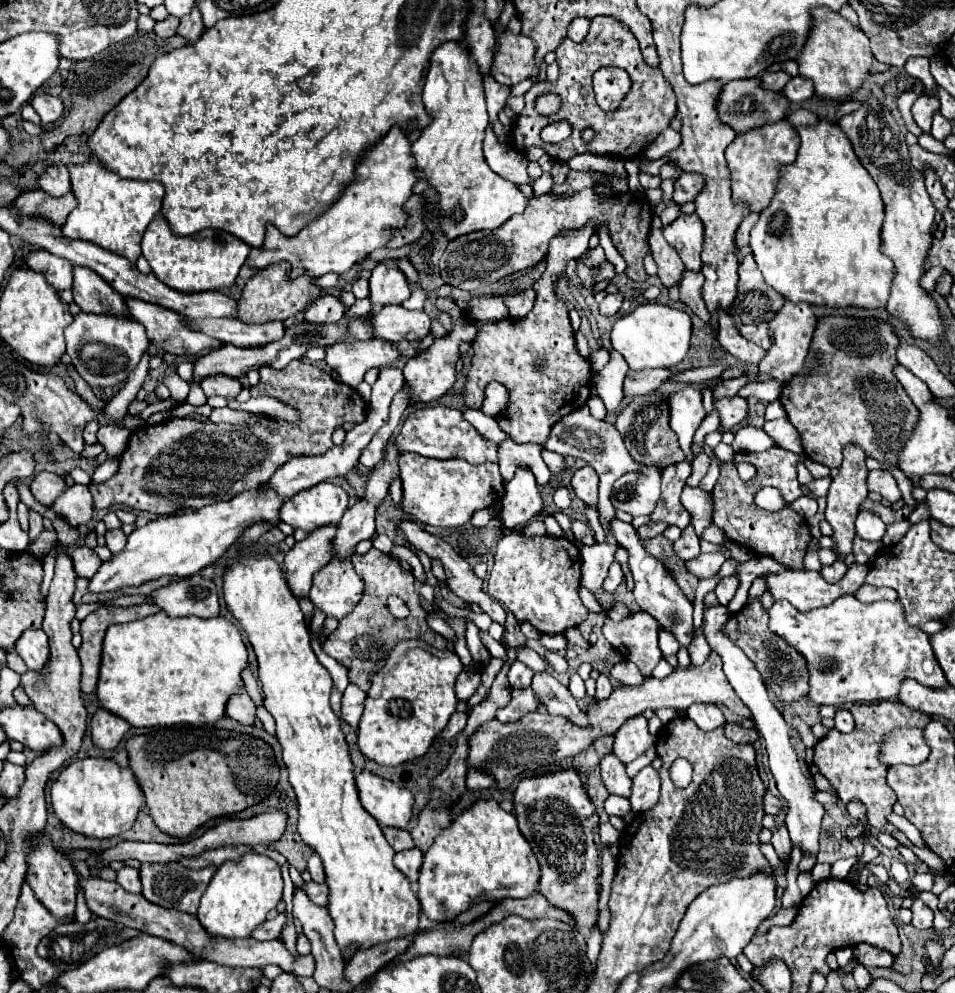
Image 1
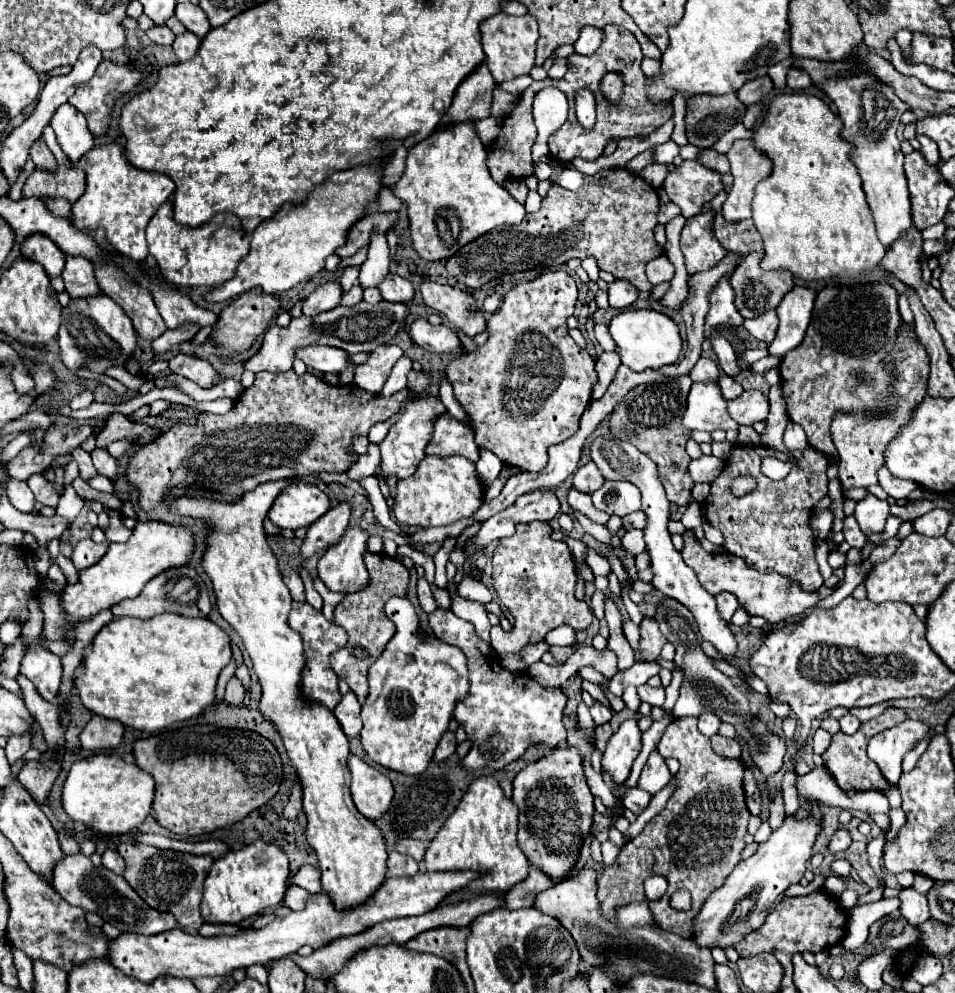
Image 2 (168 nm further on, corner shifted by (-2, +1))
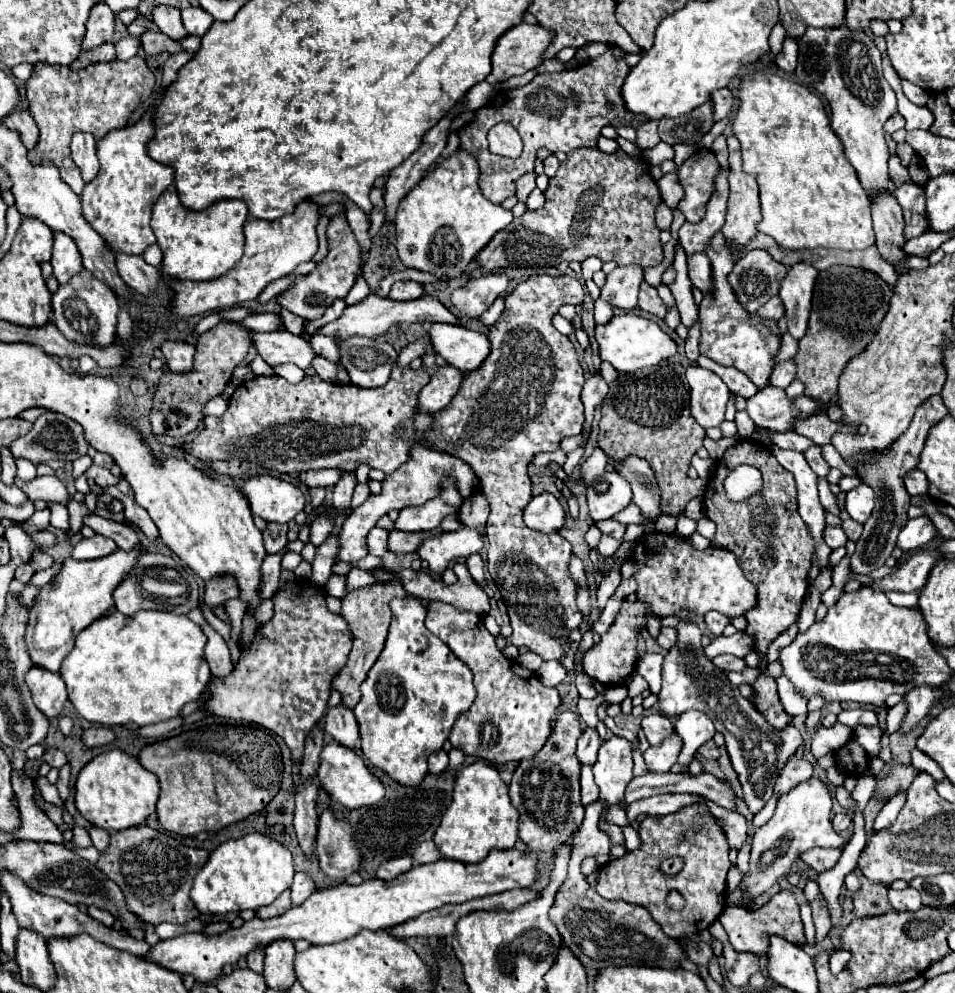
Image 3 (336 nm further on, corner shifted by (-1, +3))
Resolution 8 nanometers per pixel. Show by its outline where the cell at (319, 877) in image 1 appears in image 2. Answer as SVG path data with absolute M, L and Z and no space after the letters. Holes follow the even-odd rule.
M312 865L300 867L300 871L292 877L292 883L306 889L308 893L322 891L322 887L320 887L320 871L318 871L318 867L312 867Z

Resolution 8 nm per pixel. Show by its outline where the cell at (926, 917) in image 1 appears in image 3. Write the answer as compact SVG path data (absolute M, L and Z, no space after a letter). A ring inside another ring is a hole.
M889 887L889 903L893 905L895 911L917 911L921 909L921 895L917 889L907 887L907 889L891 889Z

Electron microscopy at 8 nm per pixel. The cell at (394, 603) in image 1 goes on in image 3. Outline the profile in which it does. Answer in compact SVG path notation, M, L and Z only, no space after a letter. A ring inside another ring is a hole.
M393 599L389 603L393 611L393 621L385 641L381 657L369 671L369 677L361 683L361 701L353 709L359 731L361 731L361 749L363 755L389 777L401 785L419 785L427 773L427 757L441 749L449 737L449 731L459 713L467 711L475 701L476 689L473 687L473 673L469 667L455 657L455 653L429 629L425 627L427 609L417 599Z

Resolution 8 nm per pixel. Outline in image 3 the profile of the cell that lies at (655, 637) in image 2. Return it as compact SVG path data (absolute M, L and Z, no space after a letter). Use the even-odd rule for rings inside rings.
M661 627L659 635L657 635L657 643L663 649L671 649L675 645L675 639L677 639L677 631L673 627Z

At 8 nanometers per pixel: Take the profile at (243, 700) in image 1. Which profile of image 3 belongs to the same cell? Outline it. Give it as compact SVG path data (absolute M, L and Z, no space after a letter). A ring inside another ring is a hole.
M205 623L201 627L207 635L207 645L205 645L205 657L209 661L209 667L211 667L211 673L219 679L225 679L229 677L229 673L233 673L235 665L231 663L231 657L229 657L229 647L225 643L225 639L209 625Z

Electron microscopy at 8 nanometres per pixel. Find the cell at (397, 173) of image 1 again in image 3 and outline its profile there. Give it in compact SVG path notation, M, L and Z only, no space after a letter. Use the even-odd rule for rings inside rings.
M305 199L297 203L293 213L281 219L247 221L245 223L245 253L241 261L237 263L237 267L233 267L225 277L219 277L217 281L177 281L171 285L175 289L173 313L177 315L177 319L197 315L197 313L213 313L213 311L221 311L233 305L241 305L245 301L253 301L257 299L257 295L263 291L265 285L293 273L299 263L311 261L319 249L319 241L315 233L319 215L321 215L319 209L321 209L319 203Z

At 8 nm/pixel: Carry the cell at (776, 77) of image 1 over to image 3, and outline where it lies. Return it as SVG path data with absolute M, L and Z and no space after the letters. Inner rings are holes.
M723 87L723 89L717 89L717 91L713 93L711 103L713 103L713 107L715 107L715 119L721 121L721 119L725 119L725 117L731 113L731 107L733 107L733 103L735 103L735 97L731 95L731 89Z

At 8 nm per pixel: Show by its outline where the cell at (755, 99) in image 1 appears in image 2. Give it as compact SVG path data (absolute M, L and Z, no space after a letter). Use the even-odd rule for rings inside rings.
M734 93L722 95L718 99L706 99L706 95L686 99L688 143L702 149L712 147L722 133L742 121L744 113L746 107L738 103L738 97Z

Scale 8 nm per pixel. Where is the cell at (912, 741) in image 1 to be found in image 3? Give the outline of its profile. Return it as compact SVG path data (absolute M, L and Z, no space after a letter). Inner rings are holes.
M855 727L853 733L857 735L857 741L863 745L863 749L871 755L871 757L879 757L879 751L881 751L881 729L879 727Z

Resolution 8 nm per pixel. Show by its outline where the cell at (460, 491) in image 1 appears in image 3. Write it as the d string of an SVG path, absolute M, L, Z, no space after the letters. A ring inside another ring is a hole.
M445 475L439 485L439 495L421 507L405 507L399 511L395 527L401 531L427 531L437 529L447 515L457 515L463 497L457 489L457 479Z

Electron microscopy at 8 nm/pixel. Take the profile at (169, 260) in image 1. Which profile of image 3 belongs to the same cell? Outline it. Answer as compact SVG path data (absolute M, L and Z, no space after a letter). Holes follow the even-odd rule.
M171 185L153 205L151 217L151 229L157 237L157 245L163 251L163 273L179 281L213 281L223 277L243 257L245 221L247 205L237 199L217 201L205 211L185 211L177 189Z

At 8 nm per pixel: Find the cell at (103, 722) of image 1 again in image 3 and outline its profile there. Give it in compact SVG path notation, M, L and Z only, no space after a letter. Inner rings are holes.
M89 727L83 731L83 743L87 747L109 745L115 739L115 733L109 727Z

